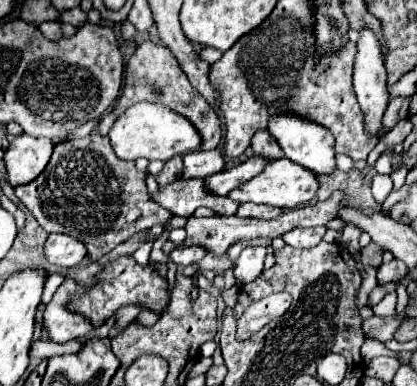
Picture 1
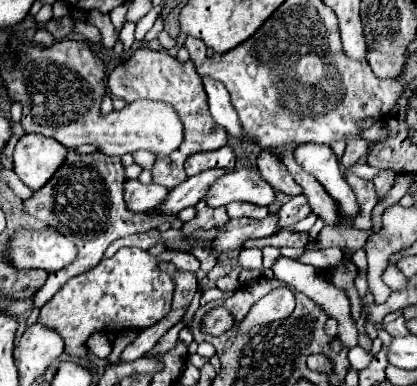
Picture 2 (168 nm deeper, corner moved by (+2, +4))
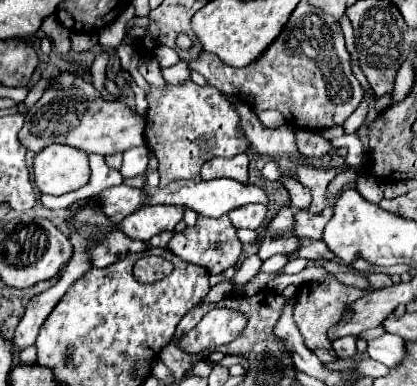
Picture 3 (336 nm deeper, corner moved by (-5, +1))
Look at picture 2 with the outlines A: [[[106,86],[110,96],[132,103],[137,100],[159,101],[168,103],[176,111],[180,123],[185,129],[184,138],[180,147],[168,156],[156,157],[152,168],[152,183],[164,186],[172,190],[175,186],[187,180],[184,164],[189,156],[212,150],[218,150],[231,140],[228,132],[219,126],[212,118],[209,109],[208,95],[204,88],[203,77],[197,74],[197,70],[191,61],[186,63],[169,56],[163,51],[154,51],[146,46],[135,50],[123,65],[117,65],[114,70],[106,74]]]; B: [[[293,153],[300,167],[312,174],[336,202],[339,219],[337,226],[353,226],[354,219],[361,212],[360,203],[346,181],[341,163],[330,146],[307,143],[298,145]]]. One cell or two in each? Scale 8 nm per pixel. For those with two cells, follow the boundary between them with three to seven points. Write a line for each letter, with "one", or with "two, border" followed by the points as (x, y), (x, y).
A: one
B: one

